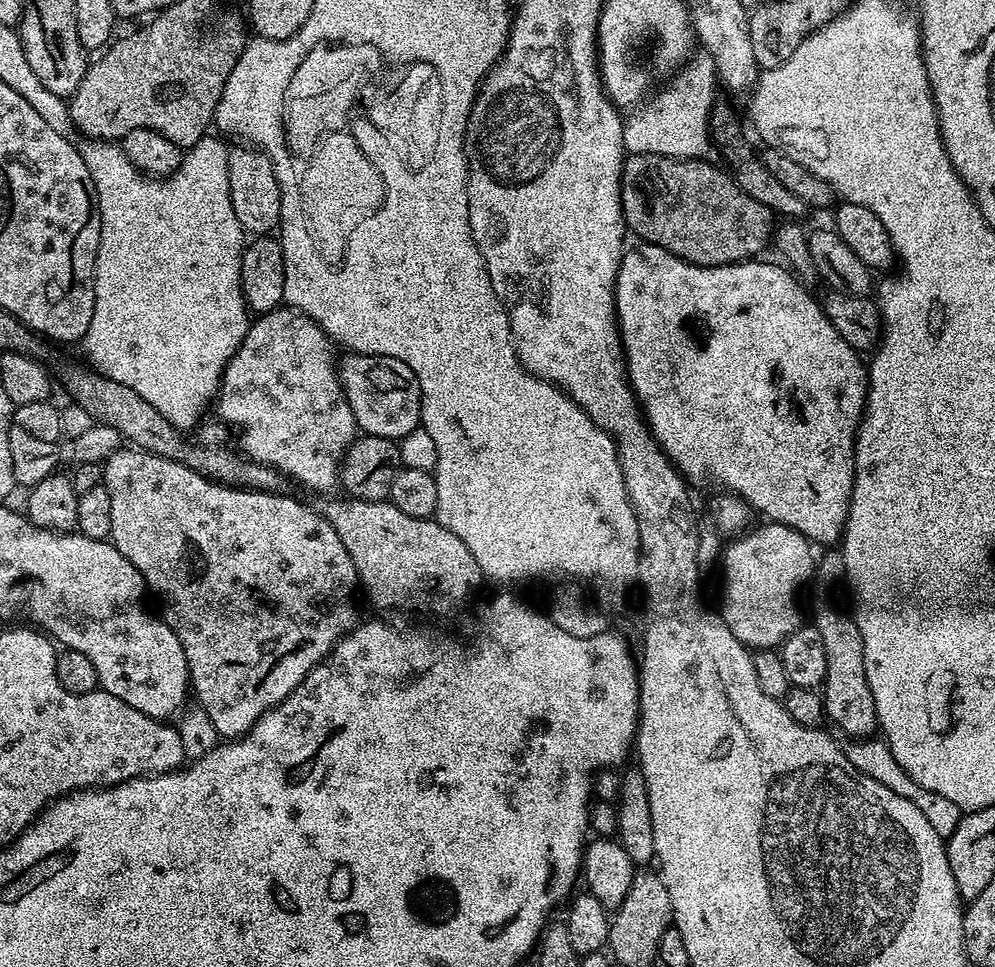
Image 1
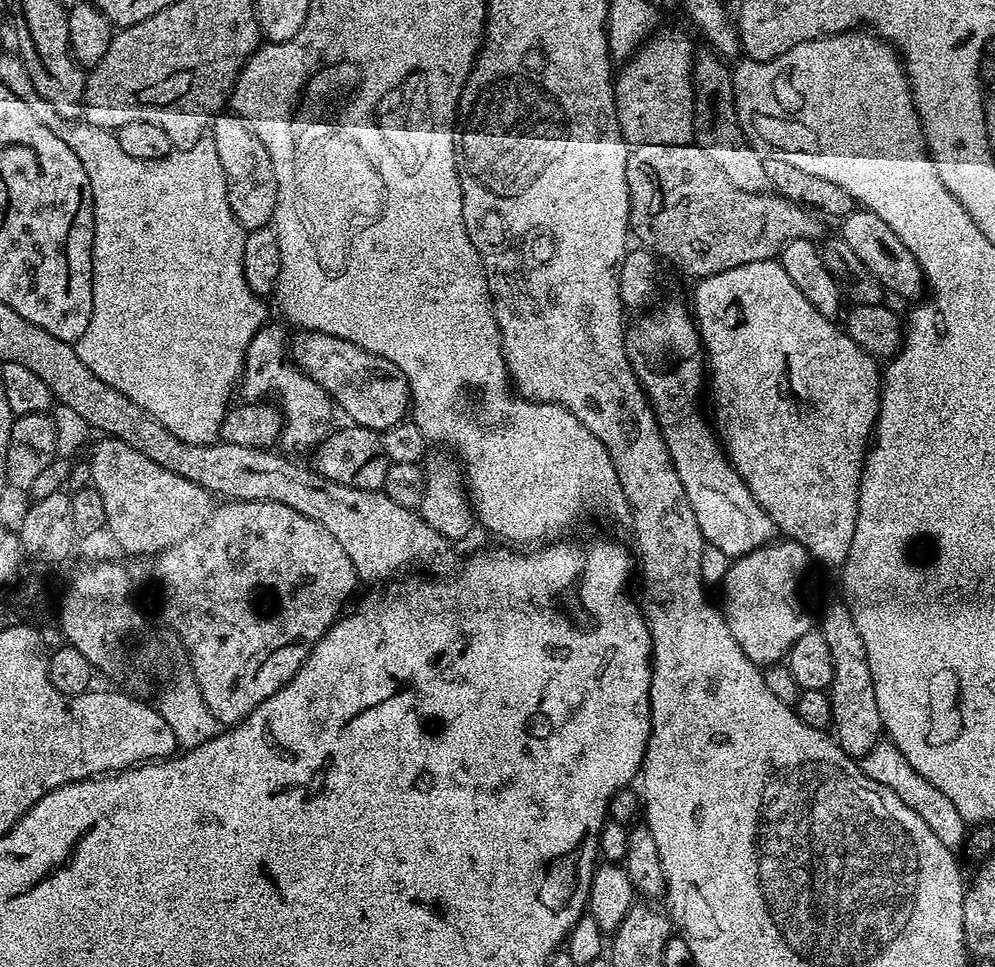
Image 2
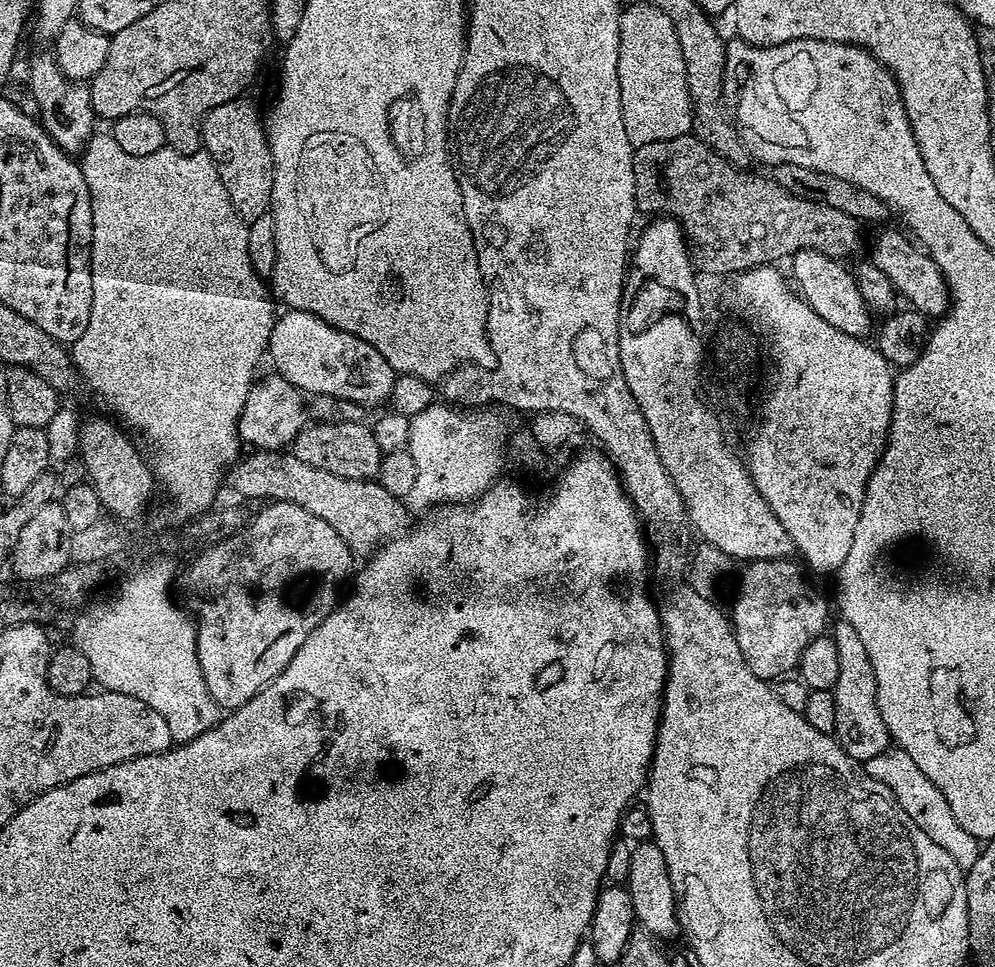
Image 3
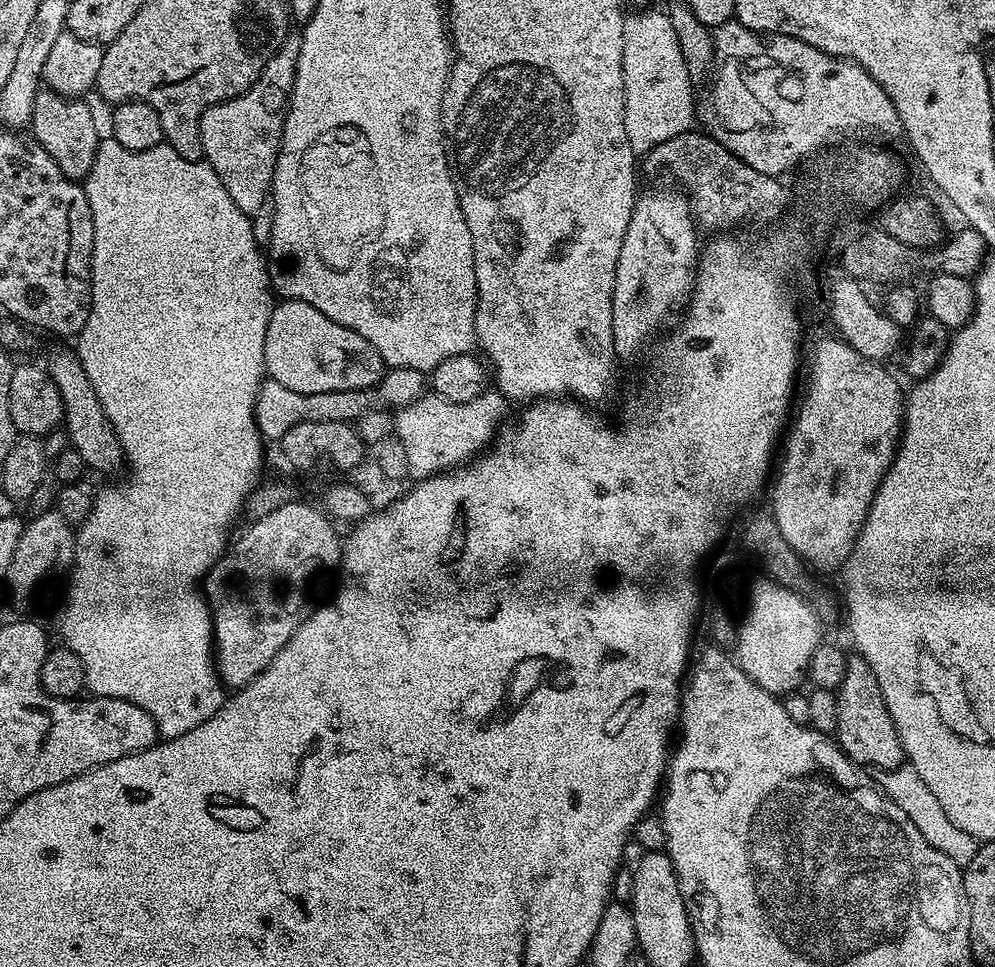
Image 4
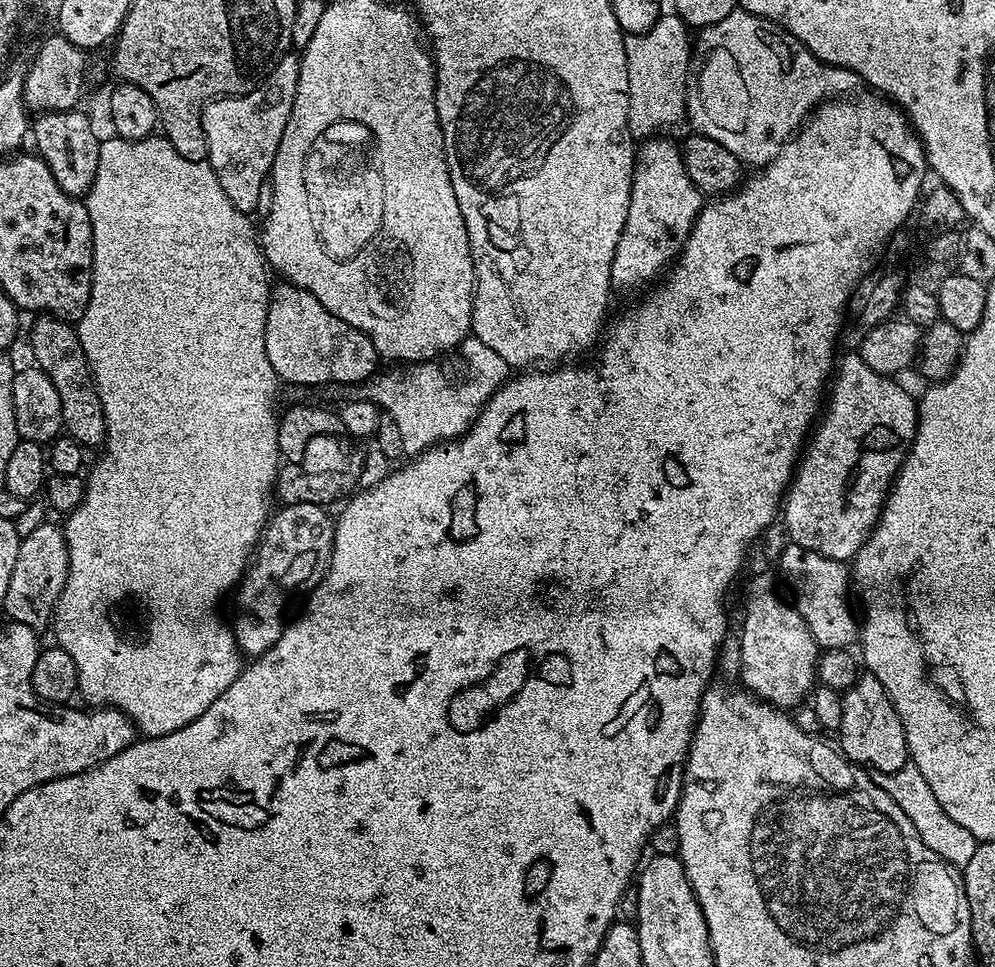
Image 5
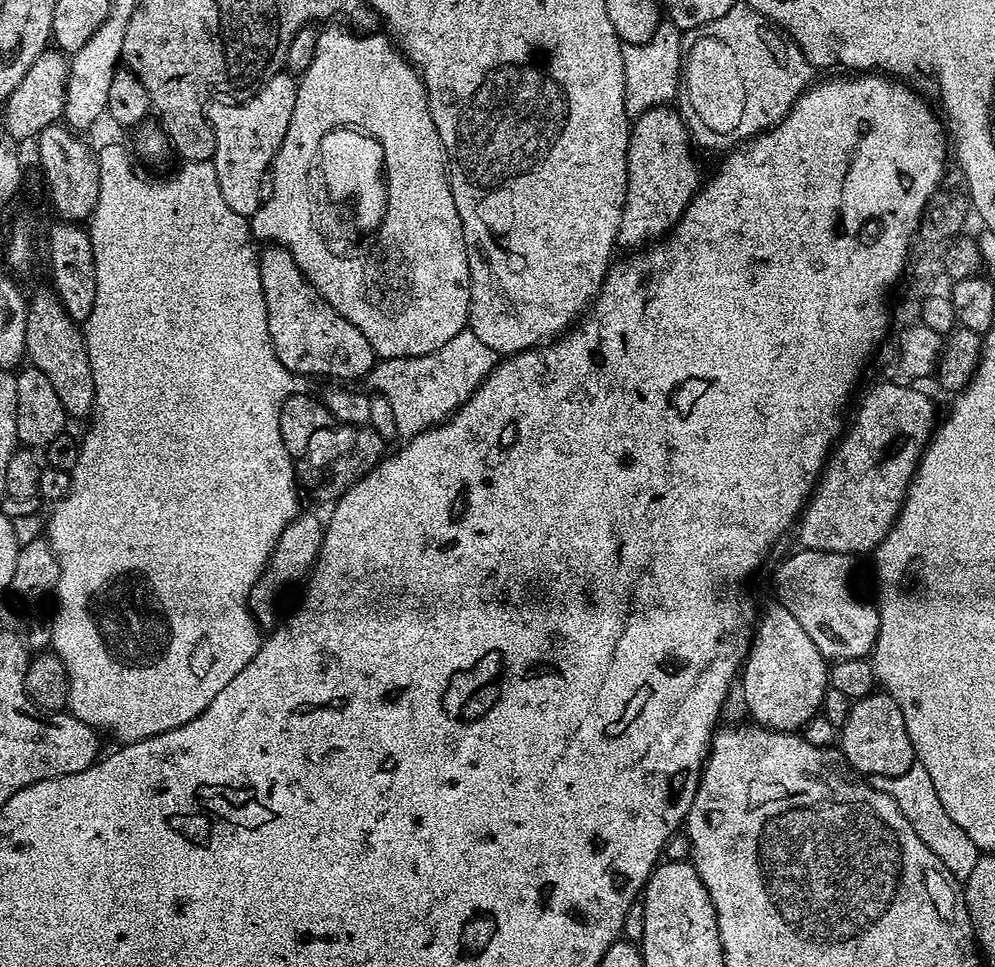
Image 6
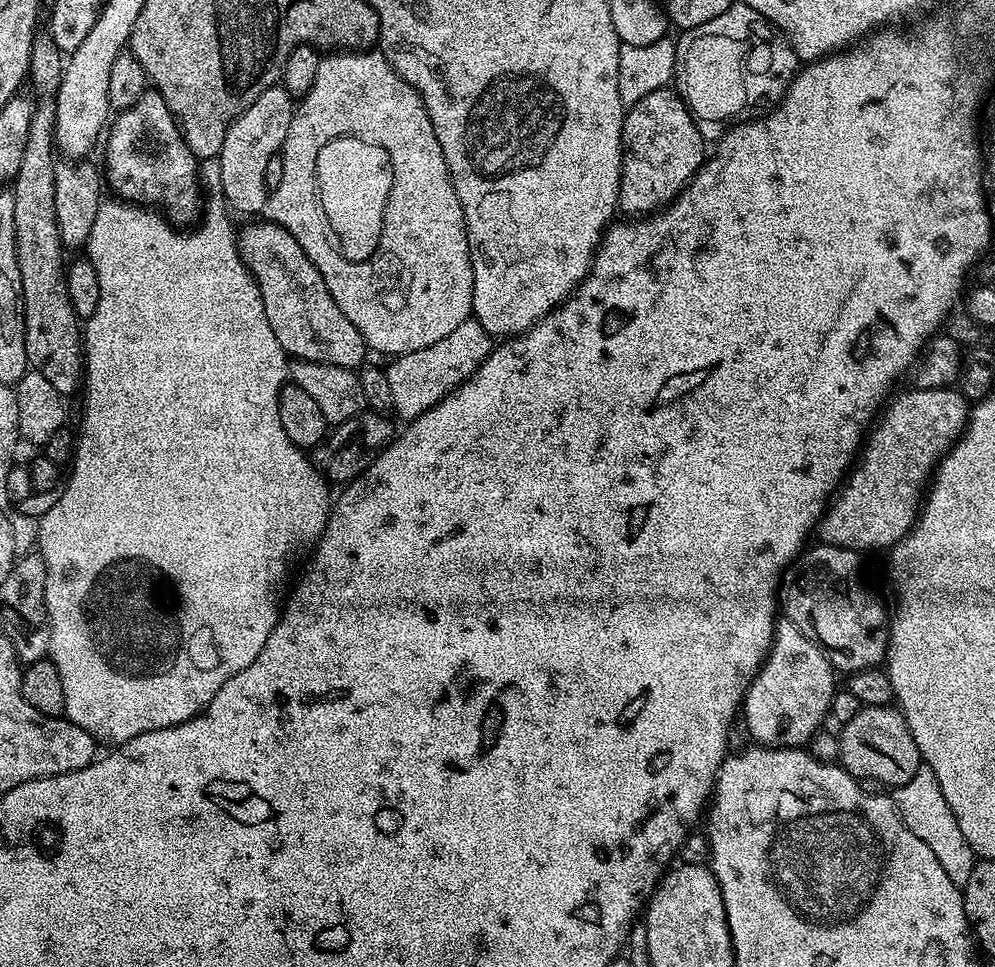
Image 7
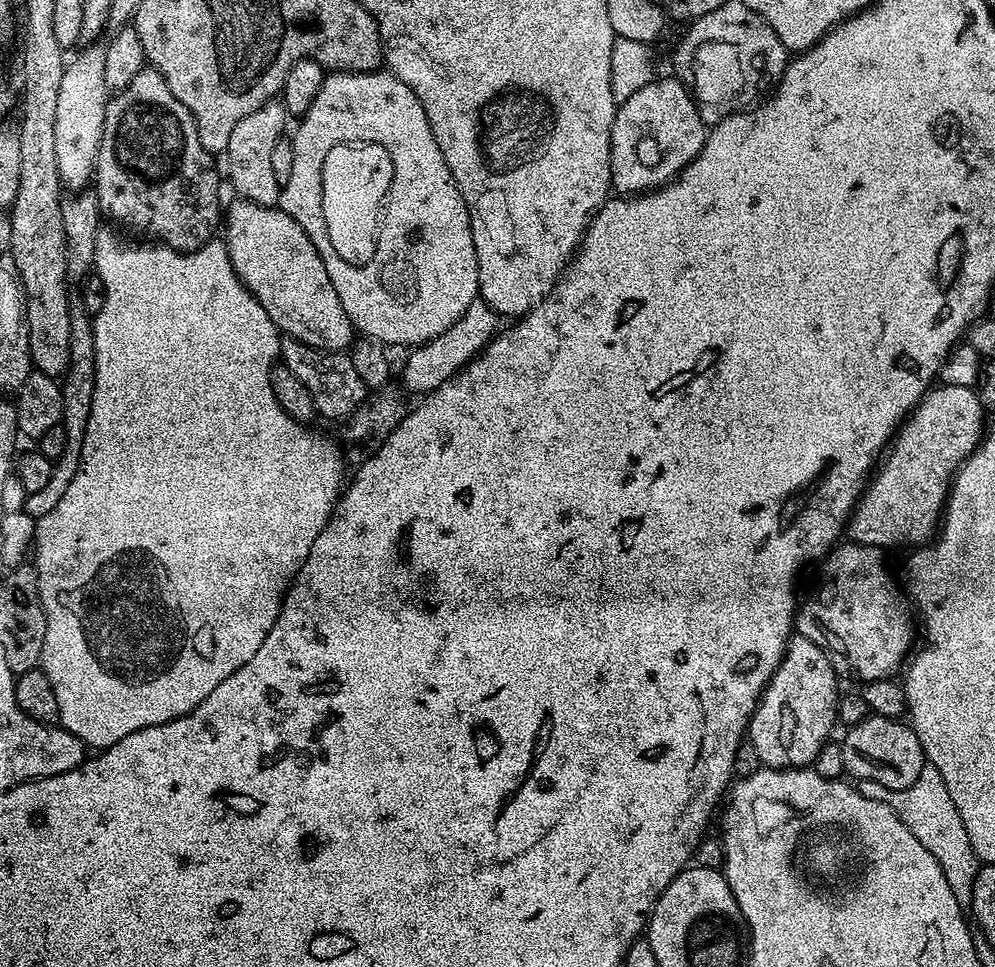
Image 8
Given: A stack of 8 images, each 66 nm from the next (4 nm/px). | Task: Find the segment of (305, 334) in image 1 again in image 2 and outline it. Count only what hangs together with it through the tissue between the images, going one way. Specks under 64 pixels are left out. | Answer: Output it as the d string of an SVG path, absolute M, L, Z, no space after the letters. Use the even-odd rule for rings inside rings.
M265 323L264 327L258 330L258 334L254 334L254 338L246 350L244 371L238 385L238 392L239 395L244 395L243 399L248 402L267 401L269 398L272 398L270 396L276 395L280 399L276 399L278 401L278 407L283 413L283 428L278 441L279 447L285 453L300 454L296 452L304 452L307 448L308 451L315 449L316 445L328 435L330 431L330 425L328 423L332 420L334 405L330 397L328 397L326 390L322 390L322 386L318 386L318 382L314 382L314 378L310 378L306 373L301 372L295 364L286 362L286 340L284 344L284 332L278 325L272 323Z

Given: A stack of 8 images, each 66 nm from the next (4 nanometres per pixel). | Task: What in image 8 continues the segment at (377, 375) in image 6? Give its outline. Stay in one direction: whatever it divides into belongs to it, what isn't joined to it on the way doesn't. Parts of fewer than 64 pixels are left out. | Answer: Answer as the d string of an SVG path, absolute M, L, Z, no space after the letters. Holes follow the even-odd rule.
M477 298L450 330L409 351L410 356L406 360L402 374L405 384L403 387L409 393L412 391L427 394L435 391L442 382L448 381L454 373L463 369L469 361L484 351L485 346L499 329L498 323L499 319L493 309L484 300Z

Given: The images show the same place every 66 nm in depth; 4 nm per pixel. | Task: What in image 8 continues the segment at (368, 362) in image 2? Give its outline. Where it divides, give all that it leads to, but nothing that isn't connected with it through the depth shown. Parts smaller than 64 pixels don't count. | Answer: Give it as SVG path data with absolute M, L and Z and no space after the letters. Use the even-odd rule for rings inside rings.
M239 198L233 201L226 208L226 227L222 239L228 246L236 277L247 286L262 310L270 314L270 322L274 322L276 329L287 339L297 340L323 352L344 352L353 343L354 329L346 310L342 310L342 302L338 302L338 290L334 290L334 282L330 282L330 274L326 274L326 266L318 250L302 226L298 226L298 222L294 222L294 218L290 218L290 214L286 214L279 206L255 204Z

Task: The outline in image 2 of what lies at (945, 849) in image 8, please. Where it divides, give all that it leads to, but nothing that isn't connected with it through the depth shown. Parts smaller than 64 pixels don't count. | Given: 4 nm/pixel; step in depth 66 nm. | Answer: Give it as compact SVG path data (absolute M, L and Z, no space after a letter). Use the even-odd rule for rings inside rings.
M881 739L866 755L859 757L858 763L866 778L886 786L886 790L894 790L894 794L898 794L898 798L902 798L902 802L906 802L906 806L910 806L910 810L914 810L914 814L918 814L918 818L930 826L930 831L937 836L938 842L942 842L942 846L953 850L960 850L963 844L965 847L970 828L965 824L962 814L958 814L954 802L950 802L950 798L946 798L938 786L926 782L926 778L922 778L922 774L918 774L918 770L906 762L902 750L898 750L898 746L894 746L891 740Z

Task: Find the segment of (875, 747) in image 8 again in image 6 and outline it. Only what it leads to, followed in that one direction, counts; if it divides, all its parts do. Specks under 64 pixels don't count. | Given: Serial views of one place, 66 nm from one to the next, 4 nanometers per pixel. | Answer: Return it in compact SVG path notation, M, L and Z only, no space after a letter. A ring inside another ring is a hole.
M874 690L853 703L846 722L838 732L838 748L842 756L844 751L843 759L847 767L865 772L860 774L868 778L906 774L906 770L916 763L914 746L910 742L910 734L906 734L902 710L892 695L883 690Z

